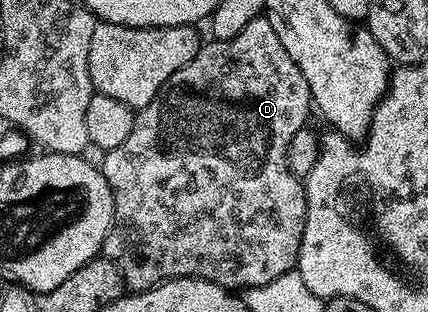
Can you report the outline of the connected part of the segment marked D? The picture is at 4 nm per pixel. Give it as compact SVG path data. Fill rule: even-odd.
M262 17L251 21L251 25L247 25L247 29L243 29L243 33L239 33L234 39L213 39L206 42L198 51L197 56L191 61L187 61L187 65L183 65L183 69L179 69L179 73L175 73L166 81L165 86L161 88L160 93L156 95L148 103L146 107L140 108L136 112L131 134L128 135L127 141L123 141L123 145L119 145L115 149L106 151L105 160L100 167L100 172L104 175L107 185L113 194L113 224L105 238L105 246L103 248L104 258L109 259L117 268L123 277L126 288L130 292L150 291L153 287L158 287L161 283L167 282L169 279L206 279L215 285L226 289L244 289L246 287L258 287L259 285L267 285L271 281L275 281L275 277L283 277L283 273L294 270L297 265L297 258L301 252L301 242L303 241L303 225L305 224L305 214L307 213L307 201L305 200L305 185L300 178L293 174L288 165L288 147L291 145L292 138L295 133L304 128L309 123L309 111L313 107L313 94L307 85L307 77L303 77L303 73L299 73L299 65L295 65L295 61L291 61L291 53L287 53L287 49L283 49L283 41L279 41L279 33L275 33L275 29L271 29L271 21L267 17Z

